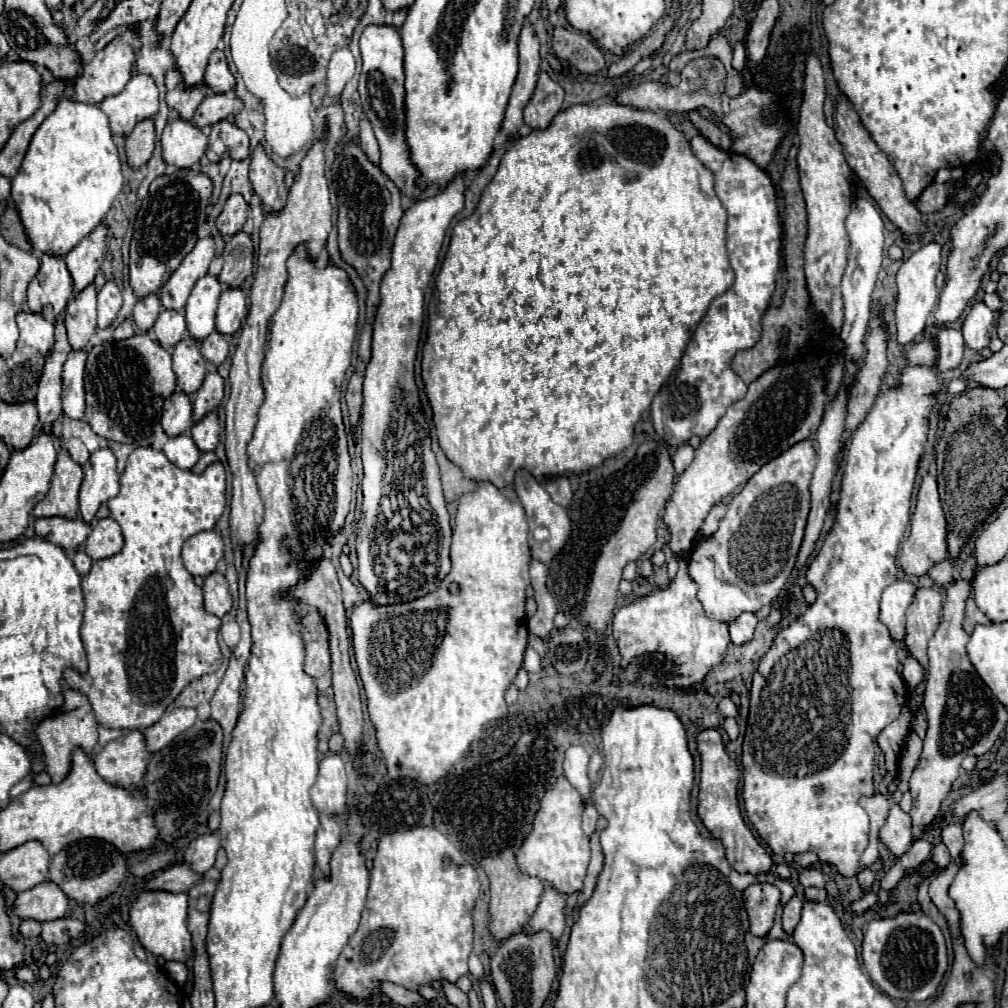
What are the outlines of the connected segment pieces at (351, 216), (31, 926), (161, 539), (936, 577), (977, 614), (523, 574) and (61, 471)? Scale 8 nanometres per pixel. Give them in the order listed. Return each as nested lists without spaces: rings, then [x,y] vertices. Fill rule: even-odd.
[[[345,142],[337,148],[337,160],[331,166],[333,184],[337,184],[337,204],[339,204],[339,252],[343,260],[357,270],[361,276],[365,288],[367,288],[367,320],[365,326],[359,332],[359,348],[357,348],[357,366],[355,372],[347,384],[347,410],[349,410],[349,424],[351,424],[351,438],[357,442],[357,422],[361,416],[361,384],[365,366],[371,358],[371,324],[373,316],[379,306],[379,284],[385,276],[385,272],[391,268],[391,248],[397,234],[397,228],[403,218],[403,206],[401,206],[401,192],[399,188],[381,172],[379,166],[375,166],[367,156],[361,144]]]
[[[23,920],[21,926],[19,926],[19,932],[21,932],[23,938],[39,936],[41,934],[41,922],[37,922],[37,920]]]
[[[137,448],[127,460],[119,484],[119,494],[111,498],[107,506],[111,518],[115,518],[123,530],[125,544],[119,554],[93,562],[91,572],[81,580],[85,596],[81,640],[87,650],[89,670],[85,676],[67,670],[65,682],[69,688],[89,698],[99,724],[119,730],[139,730],[159,722],[187,684],[221,666],[221,650],[217,644],[221,620],[205,612],[203,592],[195,586],[193,576],[181,562],[181,548],[191,536],[213,530],[221,518],[225,510],[225,468],[221,462],[215,462],[197,476],[191,470],[179,470],[163,452]]]
[[[947,558],[947,560],[939,562],[939,564],[935,564],[931,568],[931,574],[929,576],[937,584],[949,584],[949,582],[953,582],[953,562]]]
[[[969,598],[969,600],[967,600],[967,610],[965,610],[965,622],[963,622],[965,632],[971,634],[977,624],[989,624],[989,622],[991,622],[991,620],[975,606],[973,598]]]
[[[481,482],[475,492],[459,498],[451,544],[451,572],[439,590],[415,602],[395,606],[373,608],[371,602],[355,606],[349,618],[355,660],[367,692],[377,744],[391,778],[413,778],[423,784],[437,782],[465,756],[487,722],[507,716],[503,694],[523,664],[529,640],[525,588],[529,586],[531,550],[527,540],[529,524],[523,506],[503,496],[491,482]],[[453,582],[459,584],[459,592],[455,594],[449,592]]]
[[[61,450],[55,462],[51,488],[47,496],[35,506],[37,518],[69,518],[79,516],[79,486],[83,480],[83,470],[71,460],[67,450]]]

